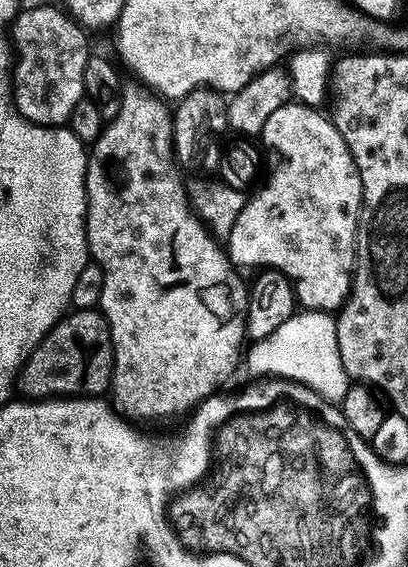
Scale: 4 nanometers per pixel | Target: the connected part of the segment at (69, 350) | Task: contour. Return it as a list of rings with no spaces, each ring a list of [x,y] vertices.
[[[74,309],[62,316],[26,358],[20,391],[26,397],[98,397],[110,391],[113,372],[114,350],[108,321],[101,310]]]

